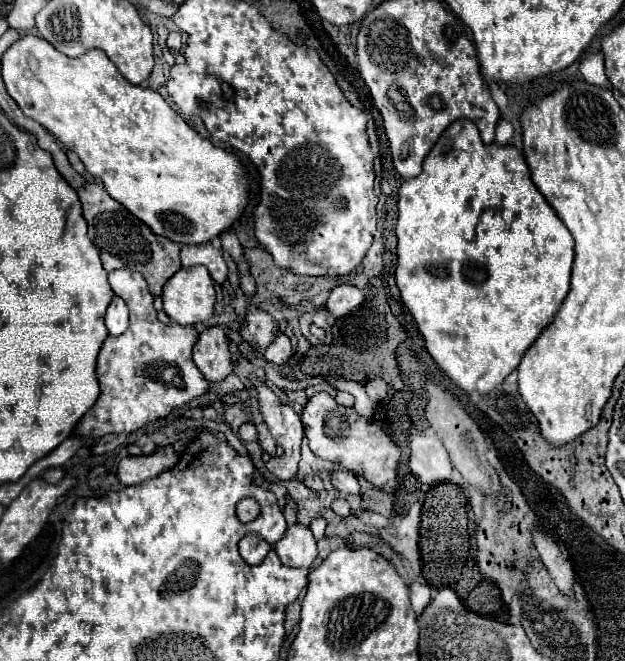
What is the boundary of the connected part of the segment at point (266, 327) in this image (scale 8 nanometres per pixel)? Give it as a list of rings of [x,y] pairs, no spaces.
[[[252,306],[252,308],[246,312],[246,324],[244,324],[244,328],[240,330],[240,334],[242,334],[242,338],[244,338],[250,346],[254,346],[258,352],[264,352],[264,348],[272,342],[276,330],[278,330],[276,320],[274,320],[270,314],[266,314],[264,310]]]

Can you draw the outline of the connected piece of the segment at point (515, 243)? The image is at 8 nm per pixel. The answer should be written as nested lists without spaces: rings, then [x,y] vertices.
[[[456,120],[436,142],[436,146],[430,150],[430,154],[424,160],[424,170],[420,176],[410,178],[400,188],[400,202],[398,202],[398,224],[396,224],[396,236],[398,236],[398,266],[396,266],[396,284],[402,294],[402,302],[410,310],[412,318],[418,324],[420,334],[424,336],[426,350],[436,360],[436,364],[446,372],[446,376],[462,388],[466,394],[478,390],[480,394],[488,394],[494,390],[514,368],[518,368],[522,356],[526,350],[536,342],[536,338],[544,332],[544,328],[554,320],[558,314],[568,290],[570,290],[570,270],[574,262],[574,238],[570,236],[564,222],[558,218],[558,214],[552,210],[552,206],[544,200],[544,196],[538,192],[534,182],[530,180],[530,170],[526,160],[520,156],[520,152],[514,146],[498,146],[496,142],[484,144],[480,138],[478,128],[472,120]]]

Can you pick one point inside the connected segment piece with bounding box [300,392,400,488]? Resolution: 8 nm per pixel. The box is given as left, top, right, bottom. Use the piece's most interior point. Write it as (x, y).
(336, 433)

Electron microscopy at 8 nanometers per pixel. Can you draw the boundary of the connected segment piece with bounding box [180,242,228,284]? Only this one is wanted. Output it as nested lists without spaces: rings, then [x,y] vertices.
[[[210,242],[182,246],[180,260],[182,260],[182,266],[196,266],[196,264],[206,266],[210,276],[218,284],[222,284],[226,280],[226,276],[228,276],[228,268],[226,268],[226,262],[222,258],[222,252],[216,250]]]

